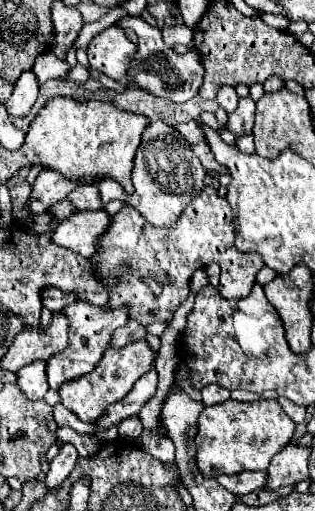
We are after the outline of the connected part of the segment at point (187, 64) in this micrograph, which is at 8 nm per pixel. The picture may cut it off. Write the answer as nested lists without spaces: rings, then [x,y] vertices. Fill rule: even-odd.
[[[126,17],[118,23],[122,29],[134,29],[138,35],[138,51],[136,57],[132,57],[132,69],[128,69],[128,79],[132,81],[132,87],[152,93],[160,99],[170,99],[174,103],[186,103],[194,95],[198,95],[198,87],[204,77],[204,65],[200,59],[200,53],[196,49],[188,51],[186,55],[178,55],[174,49],[166,47],[162,41],[162,33],[158,27],[150,27],[140,17]]]

